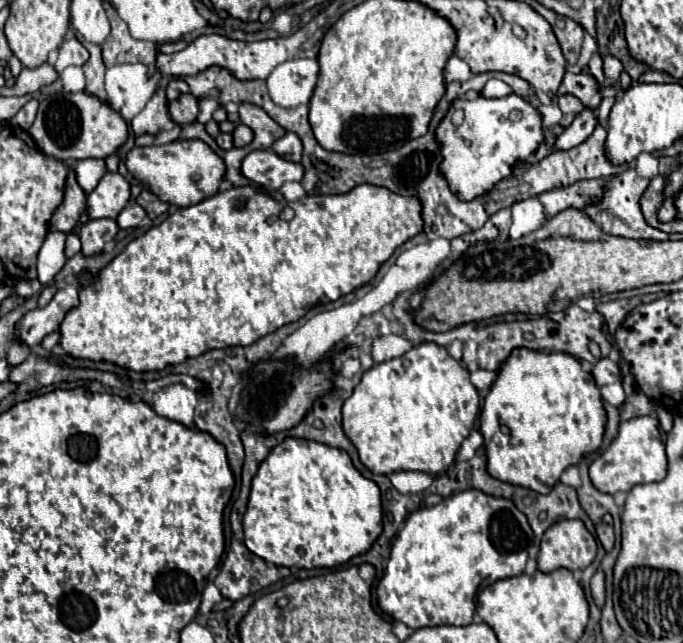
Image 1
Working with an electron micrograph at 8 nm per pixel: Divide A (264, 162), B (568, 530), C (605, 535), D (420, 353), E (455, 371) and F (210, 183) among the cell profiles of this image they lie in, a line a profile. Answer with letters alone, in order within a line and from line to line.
A
B
C
D E
F

